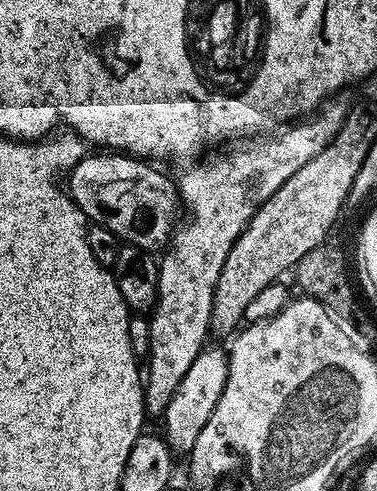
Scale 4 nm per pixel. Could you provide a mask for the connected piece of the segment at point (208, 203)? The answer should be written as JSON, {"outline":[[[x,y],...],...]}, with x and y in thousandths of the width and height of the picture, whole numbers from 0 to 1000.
{"outline":[[[899,200],[881,202],[844,228],[727,273],[700,275],[695,281],[655,281],[589,305],[562,308],[546,322],[488,340],[496,344],[469,358],[475,405],[491,446],[467,462],[430,515],[432,530],[427,521],[419,532],[416,615],[395,637],[401,670],[390,676],[393,725],[390,741],[385,733],[379,784],[379,827],[393,849],[430,849],[432,837],[448,827],[448,811],[459,811],[459,802],[469,802],[469,786],[480,786],[480,770],[491,770],[501,745],[512,745],[512,729],[523,729],[523,721],[533,721],[533,713],[552,699],[565,591],[576,582],[576,566],[586,566],[586,542],[597,542],[597,525],[618,493],[629,493],[629,485],[645,475],[645,464],[671,444],[676,430],[735,389],[745,371],[756,371],[756,363],[777,363],[777,354],[788,354],[788,346],[798,346],[798,338],[809,338],[820,322],[841,322],[841,314],[851,314],[851,305],[862,305],[873,287],[899,271],[910,242],[926,226],[923,214],[910,214],[905,206]]]}

